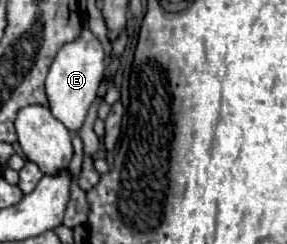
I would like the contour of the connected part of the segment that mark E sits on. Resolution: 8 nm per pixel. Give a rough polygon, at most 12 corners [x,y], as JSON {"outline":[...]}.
{"outline":[[85,20],[45,82],[51,114],[81,128],[103,80],[105,50]]}

